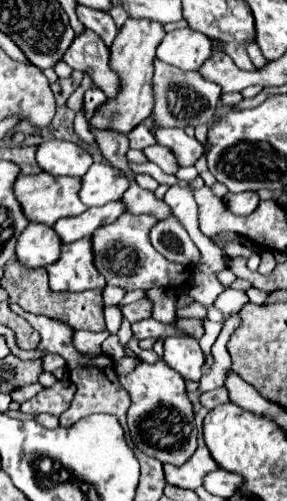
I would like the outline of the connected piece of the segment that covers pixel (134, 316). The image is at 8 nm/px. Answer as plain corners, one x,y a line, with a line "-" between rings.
141,298
129,306
123,306
121,308
123,316
133,324
133,322
139,322
139,320
145,320
145,318
151,318
151,302
147,298

